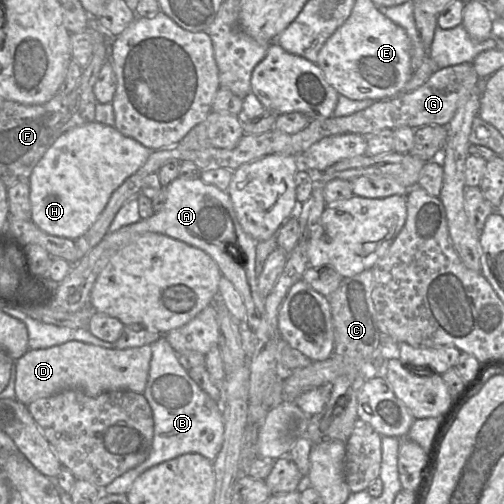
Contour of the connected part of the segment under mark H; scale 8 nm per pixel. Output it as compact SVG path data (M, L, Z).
M90 122L80 126L73 127L61 134L55 142L47 149L42 158L38 161L29 177L31 220L44 232L58 237L69 238L72 240L82 236L91 225L97 220L105 206L107 205L112 193L132 174L134 174L147 160L149 154L154 151L133 138L126 137L115 127L108 126L98 122Z

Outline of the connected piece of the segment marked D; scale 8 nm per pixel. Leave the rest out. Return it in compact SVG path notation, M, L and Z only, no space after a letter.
M72 340L46 349L29 349L16 361L16 400L28 406L33 401L65 390L80 390L90 397L110 391L143 393L149 376L151 345L107 349Z

